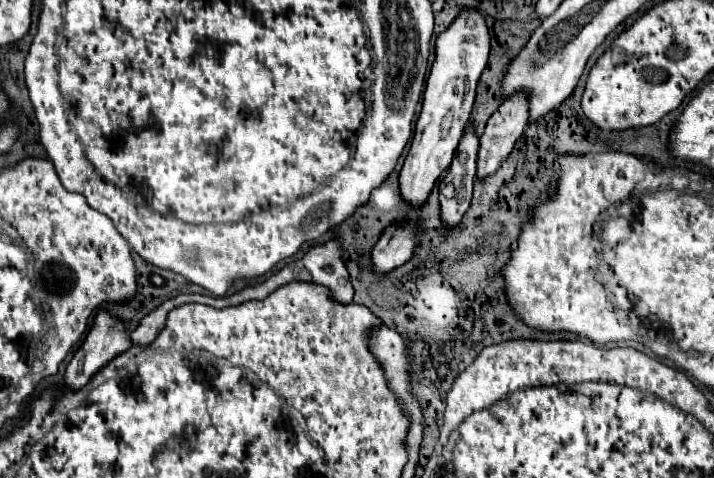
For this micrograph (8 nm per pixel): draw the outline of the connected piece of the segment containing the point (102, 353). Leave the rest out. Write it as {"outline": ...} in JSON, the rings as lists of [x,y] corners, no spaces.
{"outline":[[[102,309],[96,315],[94,327],[86,335],[82,347],[74,353],[72,361],[66,367],[64,383],[72,389],[84,387],[90,377],[104,367],[112,357],[132,347],[130,335],[122,319],[114,317],[110,311]]]}

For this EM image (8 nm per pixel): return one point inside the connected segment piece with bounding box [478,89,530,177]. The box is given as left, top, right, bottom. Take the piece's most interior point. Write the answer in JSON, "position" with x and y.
{"position":[508,123]}

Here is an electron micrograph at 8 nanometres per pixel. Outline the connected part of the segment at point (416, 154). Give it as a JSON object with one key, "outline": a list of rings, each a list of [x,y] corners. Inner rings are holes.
{"outline":[[[462,7],[462,11],[450,23],[450,27],[442,31],[436,39],[436,59],[428,77],[422,113],[416,123],[410,153],[400,171],[402,197],[412,205],[422,205],[428,199],[436,179],[444,169],[450,167],[454,159],[456,147],[462,139],[462,131],[470,119],[476,95],[476,83],[488,63],[488,51],[490,51],[488,27],[484,15],[476,7]]]}

